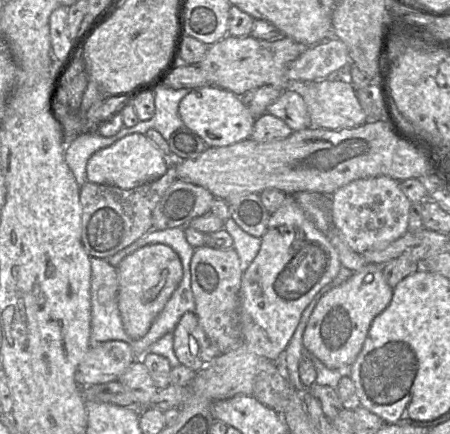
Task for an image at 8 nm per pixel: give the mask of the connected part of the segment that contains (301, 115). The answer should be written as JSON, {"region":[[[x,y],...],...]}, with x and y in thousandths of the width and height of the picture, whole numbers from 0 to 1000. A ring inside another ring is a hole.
{"region":[[[647,198],[627,210],[620,226],[593,249],[593,260],[627,274],[651,302],[667,302],[693,288],[680,237],[658,205]]]}

